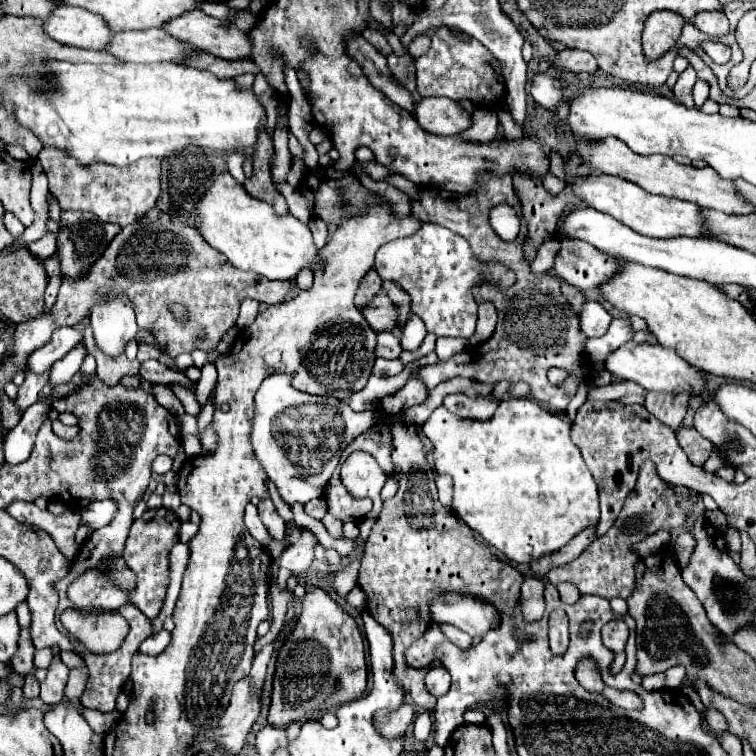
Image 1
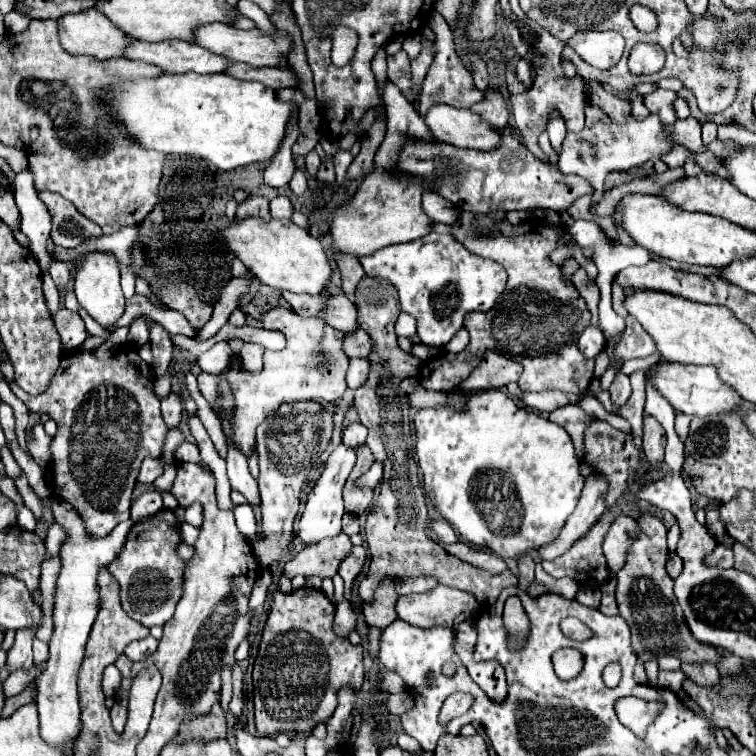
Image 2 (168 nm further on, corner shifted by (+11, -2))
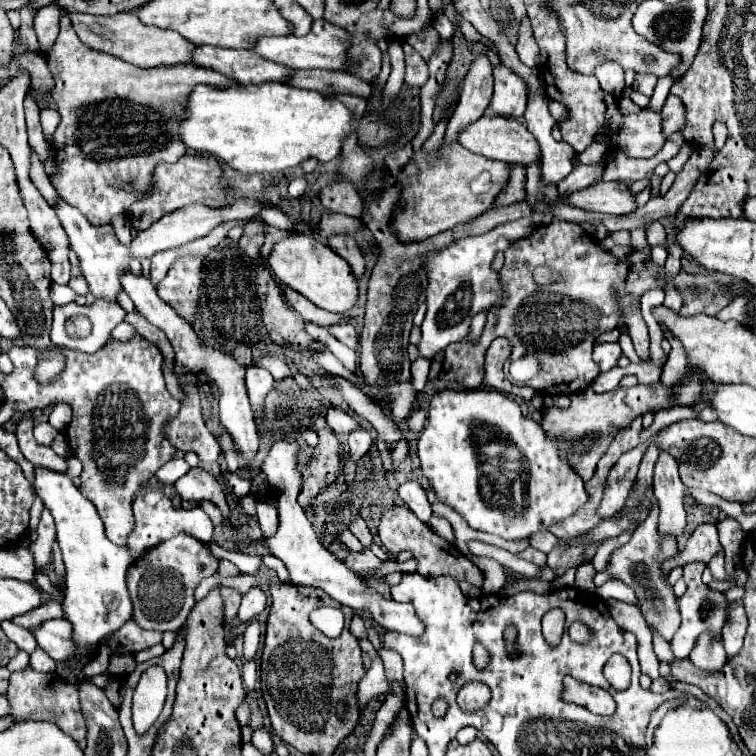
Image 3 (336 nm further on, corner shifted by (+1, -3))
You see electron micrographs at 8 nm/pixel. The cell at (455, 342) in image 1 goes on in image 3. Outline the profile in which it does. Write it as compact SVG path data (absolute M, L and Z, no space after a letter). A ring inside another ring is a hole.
M416 359L412 363L412 387L416 389L416 393L424 391L424 381L428 379L428 371L430 371L430 363L424 359Z

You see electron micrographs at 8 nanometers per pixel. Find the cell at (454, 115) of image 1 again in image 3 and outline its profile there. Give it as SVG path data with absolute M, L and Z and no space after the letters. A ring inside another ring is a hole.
M480 117L476 123L468 125L460 133L460 145L468 151L474 151L478 155L484 155L488 159L506 161L506 163L518 163L518 165L532 165L542 159L542 149L538 139L518 121L518 119L506 119L506 117Z

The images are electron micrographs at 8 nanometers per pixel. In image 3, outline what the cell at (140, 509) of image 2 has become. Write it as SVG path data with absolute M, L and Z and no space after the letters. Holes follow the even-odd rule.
M142 487L134 501L132 501L132 509L134 509L134 519L136 519L136 525L132 529L132 533L128 535L128 549L130 549L130 555L132 555L132 561L138 561L140 557L144 557L148 553L148 549L156 547L158 543L166 541L166 539L172 539L176 537L178 533L186 533L202 543L208 543L212 539L212 531L214 531L214 525L210 521L210 517L200 509L200 507L194 507L194 509L178 509L172 505L170 497L166 497L160 489L154 489L154 487Z

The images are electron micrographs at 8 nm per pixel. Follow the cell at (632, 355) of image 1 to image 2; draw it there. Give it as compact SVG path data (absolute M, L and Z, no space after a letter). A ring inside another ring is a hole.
M656 362L646 372L646 382L652 384L678 412L690 414L690 416L710 416L720 412L730 412L740 404L740 396L722 384L722 380L716 374L716 368L712 366L692 366L692 364L680 364L680 362Z

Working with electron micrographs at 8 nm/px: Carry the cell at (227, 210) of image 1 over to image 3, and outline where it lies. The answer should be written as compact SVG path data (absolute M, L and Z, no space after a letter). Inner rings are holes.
M310 233L290 235L276 243L272 255L268 257L268 267L280 283L296 289L314 305L330 313L346 313L358 301L358 281L352 275L350 265L346 265L346 261L338 257L338 253L334 253L328 245L320 243Z

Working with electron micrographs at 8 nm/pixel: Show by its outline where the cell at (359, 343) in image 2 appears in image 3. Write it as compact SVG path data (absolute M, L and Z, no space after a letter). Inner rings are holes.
M342 321L338 325L330 325L328 333L332 337L336 337L340 343L344 343L350 349L358 349L358 337L356 337L356 329L354 325L350 325L348 321Z

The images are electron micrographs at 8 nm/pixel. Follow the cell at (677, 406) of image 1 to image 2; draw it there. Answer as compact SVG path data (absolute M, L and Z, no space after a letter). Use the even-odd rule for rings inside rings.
M644 414L644 436L642 436L642 448L644 454L648 454L648 460L652 464L652 468L658 468L662 458L664 458L664 446L666 446L666 434L664 428L660 426L660 422L650 416Z

